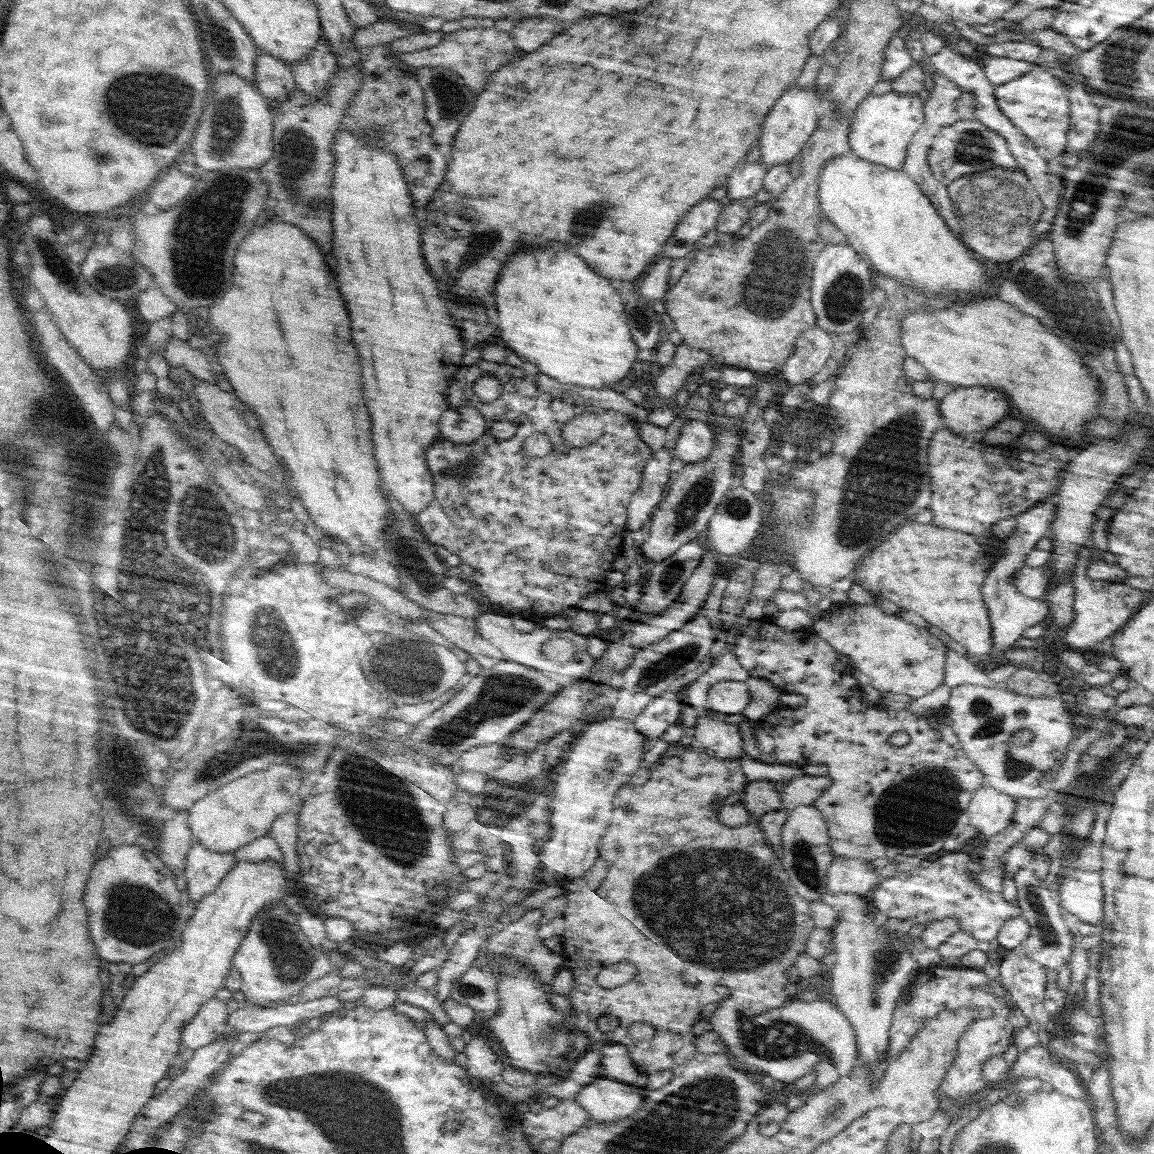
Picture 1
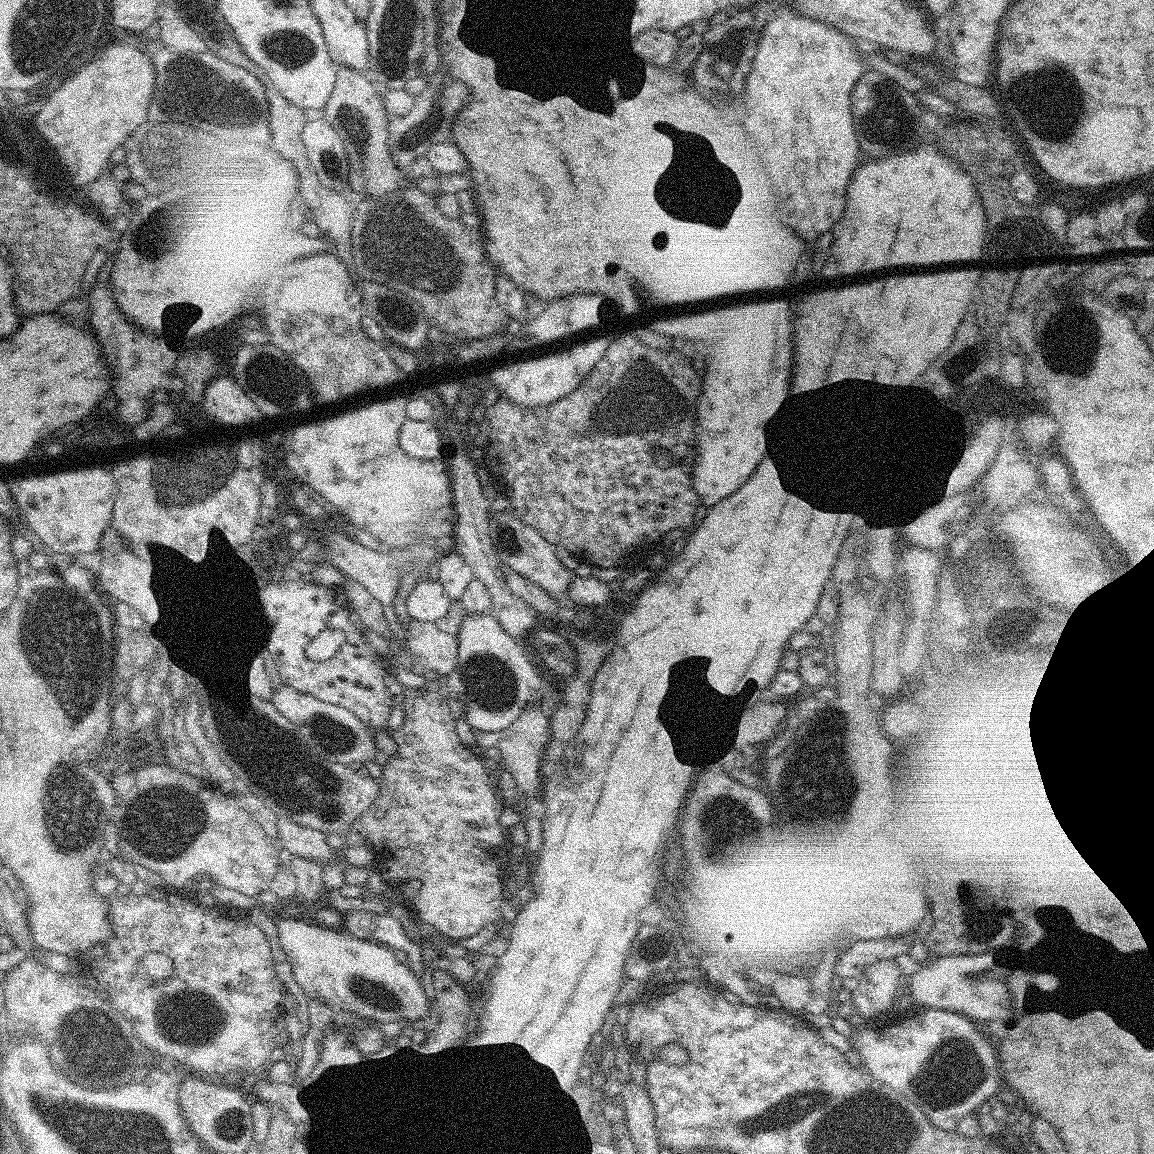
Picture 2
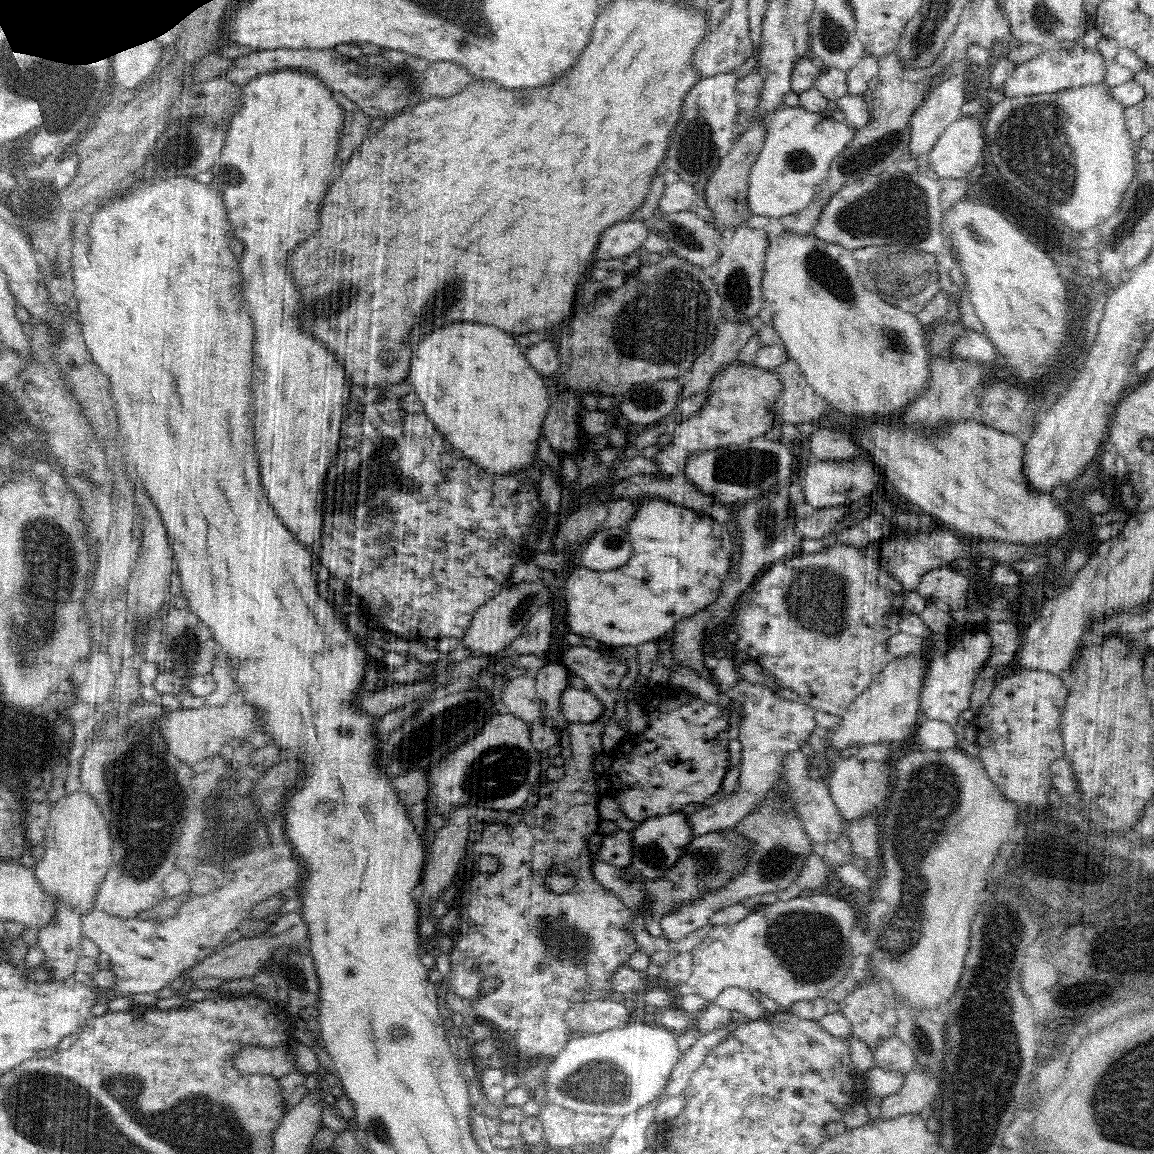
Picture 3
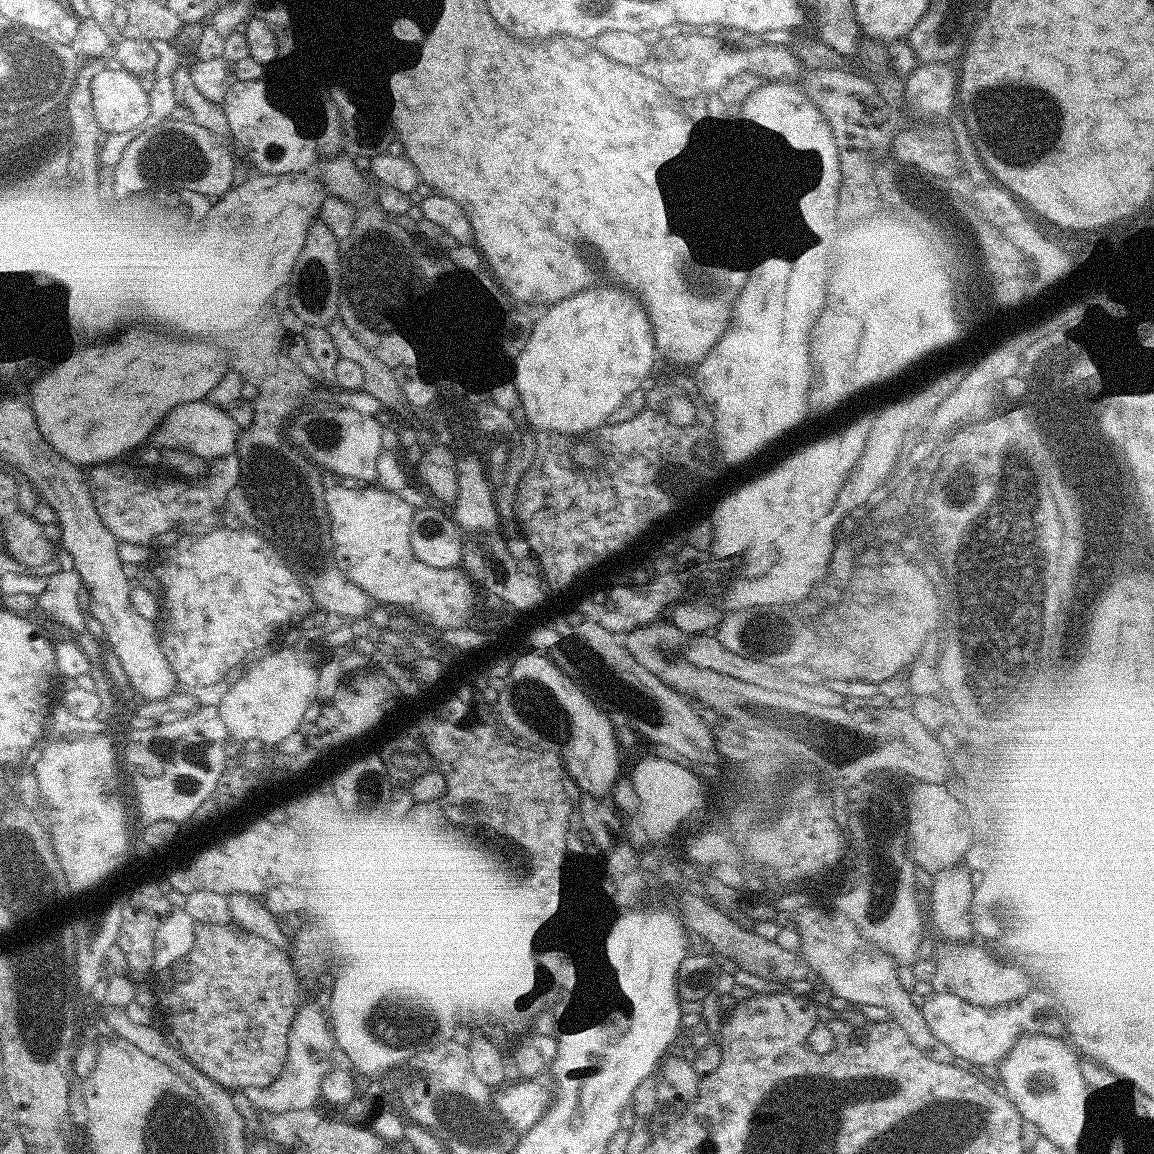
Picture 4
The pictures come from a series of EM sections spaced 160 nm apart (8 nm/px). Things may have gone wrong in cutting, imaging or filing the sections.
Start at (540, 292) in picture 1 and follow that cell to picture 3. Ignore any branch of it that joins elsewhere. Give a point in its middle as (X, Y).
(474, 384)

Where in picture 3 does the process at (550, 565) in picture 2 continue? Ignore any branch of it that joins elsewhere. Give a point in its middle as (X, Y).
(494, 626)

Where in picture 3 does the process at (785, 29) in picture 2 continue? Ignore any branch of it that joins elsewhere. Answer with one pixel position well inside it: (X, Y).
(276, 160)

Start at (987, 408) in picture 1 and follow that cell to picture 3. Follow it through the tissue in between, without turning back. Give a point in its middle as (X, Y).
(823, 484)

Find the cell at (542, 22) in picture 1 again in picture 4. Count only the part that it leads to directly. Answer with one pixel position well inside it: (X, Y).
(628, 49)

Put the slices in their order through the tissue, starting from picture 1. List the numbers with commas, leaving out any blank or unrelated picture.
1, 4, 3, 2

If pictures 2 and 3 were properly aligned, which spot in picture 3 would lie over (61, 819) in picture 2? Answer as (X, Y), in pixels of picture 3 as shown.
(902, 965)

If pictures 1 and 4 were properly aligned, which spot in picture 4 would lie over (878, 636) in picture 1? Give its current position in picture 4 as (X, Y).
(291, 665)

